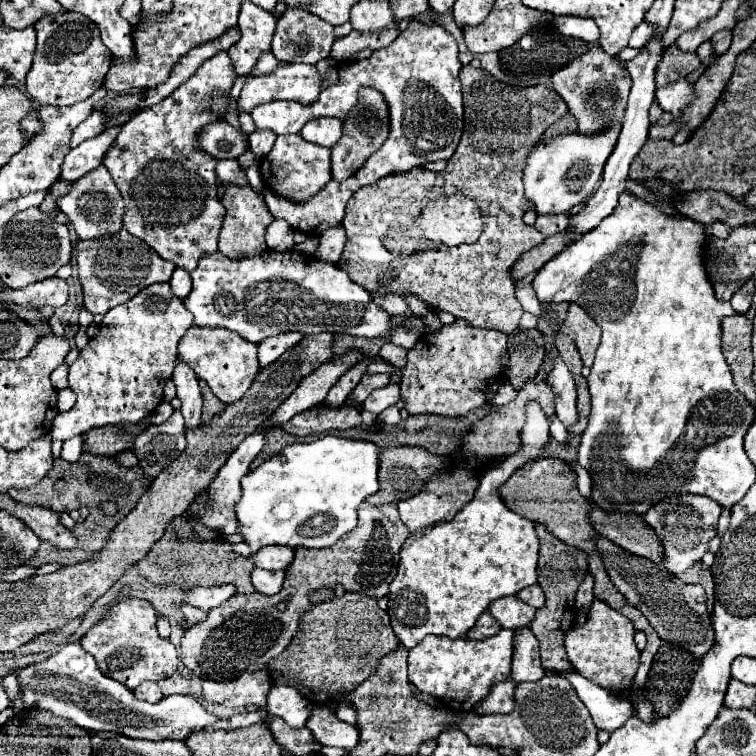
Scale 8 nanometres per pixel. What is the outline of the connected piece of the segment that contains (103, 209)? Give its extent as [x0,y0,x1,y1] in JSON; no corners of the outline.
[56,166,124,238]

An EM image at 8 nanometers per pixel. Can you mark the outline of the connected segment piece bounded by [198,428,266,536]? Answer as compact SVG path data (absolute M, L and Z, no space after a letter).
M260 428L260 430L252 432L250 436L246 436L244 442L230 454L224 466L220 468L216 478L214 478L208 487L209 497L206 500L206 506L200 508L198 511L198 517L202 518L202 522L206 526L216 528L218 532L222 532L226 536L236 532L236 512L232 512L232 508L236 506L236 500L240 500L240 492L242 492L240 480L248 474L250 462L262 452L264 444L266 444L266 430Z

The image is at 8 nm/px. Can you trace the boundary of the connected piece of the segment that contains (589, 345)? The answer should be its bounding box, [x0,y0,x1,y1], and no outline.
[560,304,600,366]

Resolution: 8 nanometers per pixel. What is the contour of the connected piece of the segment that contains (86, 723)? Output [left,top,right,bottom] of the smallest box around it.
[18,642,218,740]

